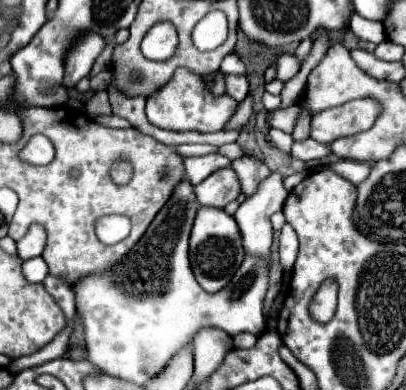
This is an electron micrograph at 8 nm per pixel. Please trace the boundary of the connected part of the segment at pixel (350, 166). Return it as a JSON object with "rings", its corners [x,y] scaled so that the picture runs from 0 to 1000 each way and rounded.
{"rings":[[[833,410],[823,421],[813,421],[823,431],[823,441],[833,441],[837,451],[847,451],[852,462],[862,462],[867,472],[887,472],[892,462],[901,462],[901,451],[911,446],[911,421],[906,415],[877,415],[877,410]]]}

